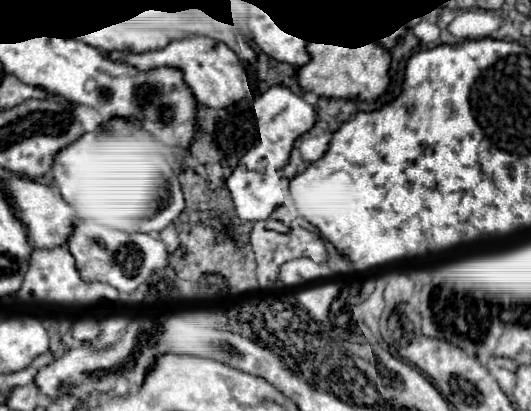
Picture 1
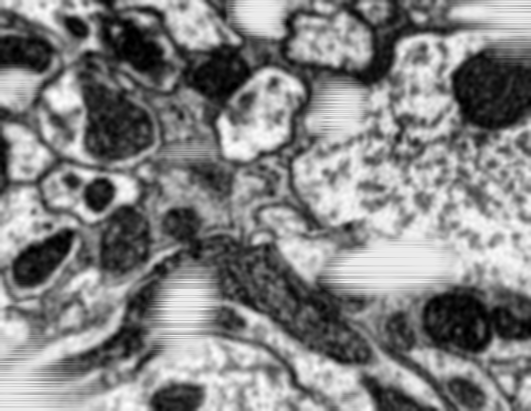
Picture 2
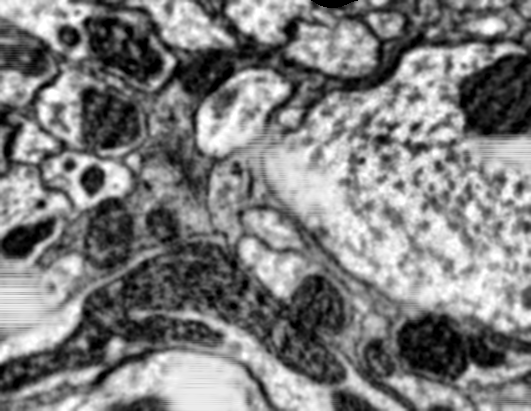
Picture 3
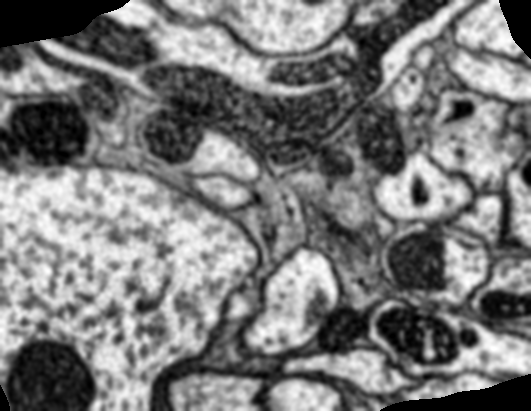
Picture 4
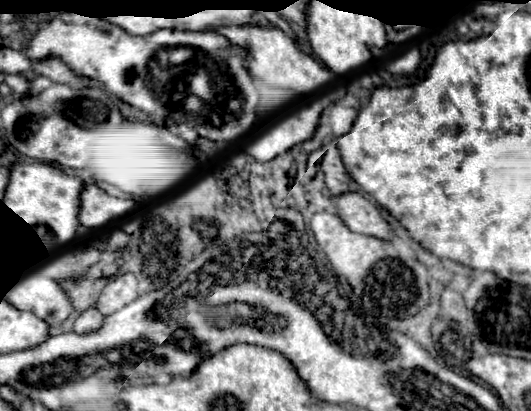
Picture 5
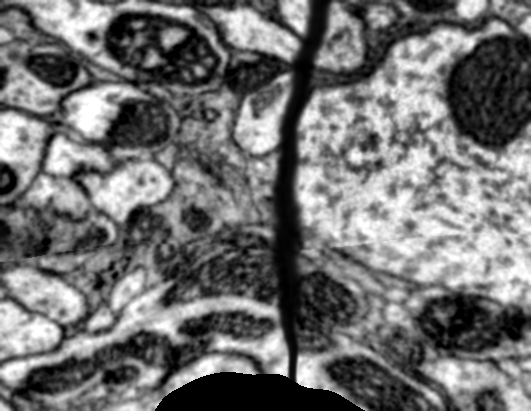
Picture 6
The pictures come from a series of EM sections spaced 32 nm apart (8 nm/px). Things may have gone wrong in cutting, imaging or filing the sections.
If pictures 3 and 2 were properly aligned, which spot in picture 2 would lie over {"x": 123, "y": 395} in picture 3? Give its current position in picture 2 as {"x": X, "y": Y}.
{"x": 165, "y": 383}

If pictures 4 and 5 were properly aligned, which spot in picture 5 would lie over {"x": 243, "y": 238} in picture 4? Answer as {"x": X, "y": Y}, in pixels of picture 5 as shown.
{"x": 346, "y": 159}

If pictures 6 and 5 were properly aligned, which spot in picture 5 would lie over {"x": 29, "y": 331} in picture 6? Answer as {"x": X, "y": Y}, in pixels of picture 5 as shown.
{"x": 17, "y": 329}

